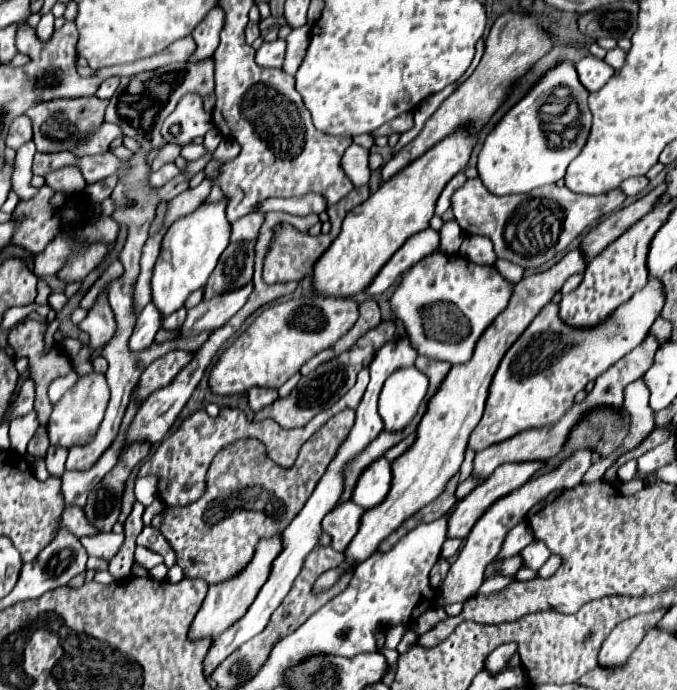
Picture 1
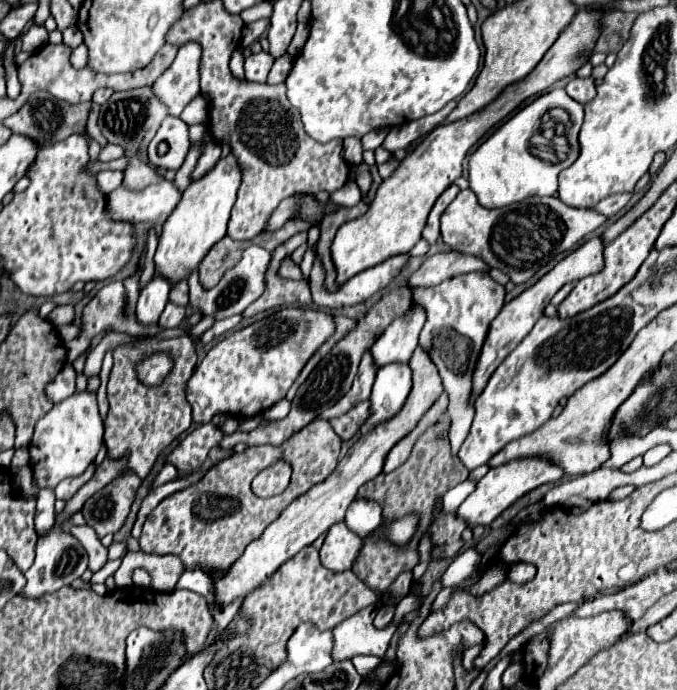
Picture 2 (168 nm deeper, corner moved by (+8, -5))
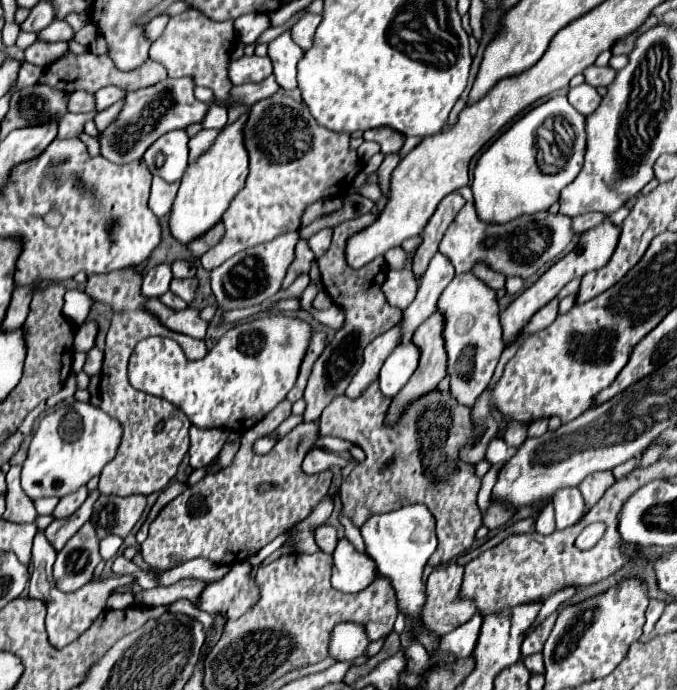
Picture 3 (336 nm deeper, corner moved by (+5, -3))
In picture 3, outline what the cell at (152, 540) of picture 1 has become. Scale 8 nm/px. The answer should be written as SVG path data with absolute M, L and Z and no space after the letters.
M248 561L236 563L230 573L216 583L208 583L200 609L206 613L220 613L226 619L238 619L260 599L260 590L250 579L251 565Z

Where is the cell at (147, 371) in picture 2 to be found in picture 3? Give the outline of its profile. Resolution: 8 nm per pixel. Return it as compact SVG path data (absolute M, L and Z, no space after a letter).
M284 315L252 319L226 331L224 337L220 337L220 341L200 361L188 361L182 349L170 343L170 339L166 337L148 337L136 345L130 357L130 367L128 367L130 383L138 391L174 403L198 429L220 427L220 429L232 429L236 433L244 433L246 429L256 425L264 415L268 415L280 401L286 399L288 391L292 389L298 377L298 369L306 353L306 347L310 343L310 335L312 335L310 325L300 319L292 319Z

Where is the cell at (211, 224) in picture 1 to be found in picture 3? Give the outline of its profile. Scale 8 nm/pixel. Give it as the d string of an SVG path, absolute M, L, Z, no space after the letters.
M248 111L234 123L226 125L218 133L216 141L208 147L208 151L204 151L194 163L188 165L170 215L170 231L182 245L200 237L212 225L216 225L222 219L222 213L228 209L232 197L244 187L244 181L248 177L248 151L244 149L246 119Z

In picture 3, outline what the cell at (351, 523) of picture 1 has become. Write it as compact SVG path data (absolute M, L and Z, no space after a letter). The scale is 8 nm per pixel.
M340 539L334 551L332 587L342 593L360 593L376 579L374 561L360 555L348 539Z

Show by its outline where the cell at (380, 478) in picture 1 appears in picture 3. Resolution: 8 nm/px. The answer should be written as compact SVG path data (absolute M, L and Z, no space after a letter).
M408 505L399 510L382 515L370 517L362 525L362 539L366 545L366 553L374 559L376 569L382 577L390 579L392 589L396 591L396 603L398 613L402 613L406 619L410 619L410 625L416 629L416 641L424 645L426 653L434 661L432 669L440 667L452 667L458 659L450 653L440 651L440 637L428 629L424 629L418 619L422 613L422 607L426 603L426 585L422 581L422 571L430 555L436 551L436 533L434 533L434 517L428 513L424 505Z

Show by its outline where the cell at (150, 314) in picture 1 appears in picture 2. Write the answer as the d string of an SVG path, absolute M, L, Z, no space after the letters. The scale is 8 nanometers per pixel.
M153 277L139 295L139 303L137 303L137 321L145 323L145 327L151 327L153 323L157 323L161 311L165 309L167 301L169 301L169 283L163 277Z

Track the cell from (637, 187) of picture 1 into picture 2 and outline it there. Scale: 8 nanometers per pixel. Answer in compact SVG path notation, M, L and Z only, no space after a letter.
M625 193L625 195L609 195L609 197L605 197L603 201L599 201L599 203L595 205L595 209L597 209L599 213L611 217L611 215L615 215L619 209L623 209L623 207L629 203L631 195L633 195L633 193Z

